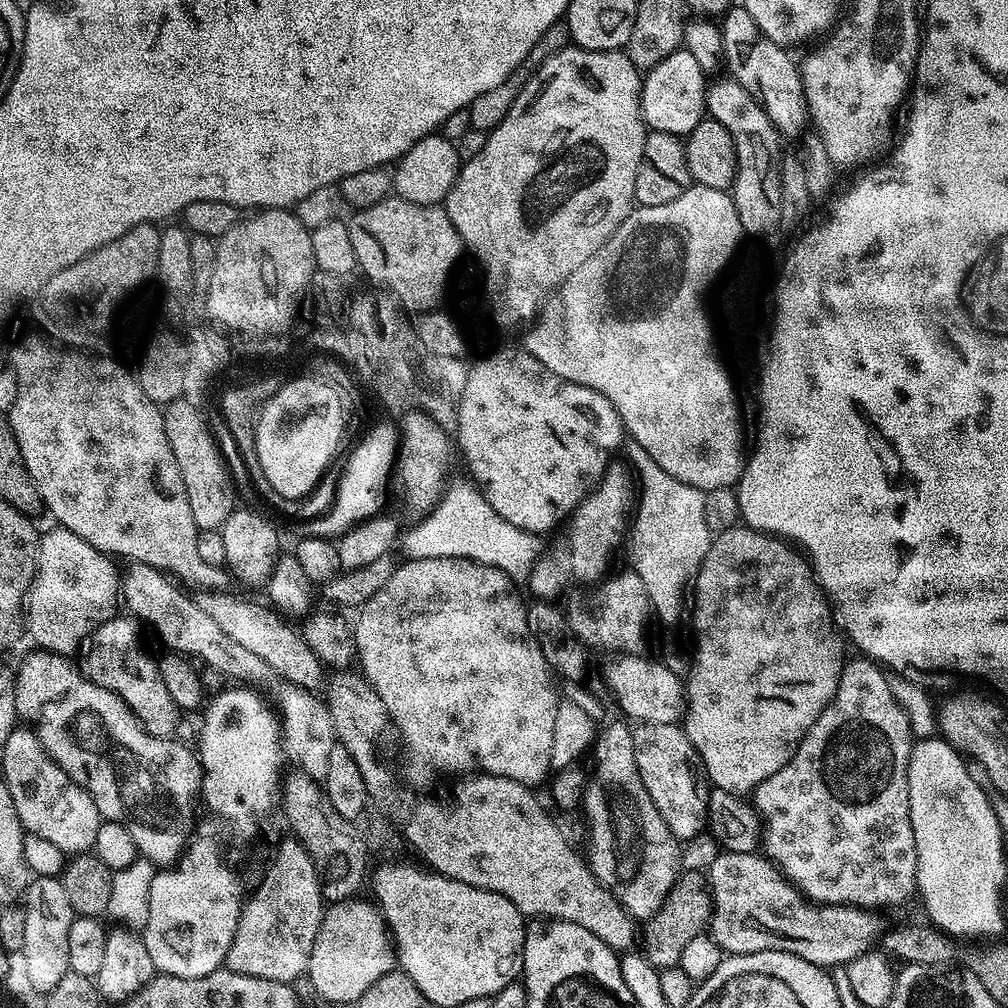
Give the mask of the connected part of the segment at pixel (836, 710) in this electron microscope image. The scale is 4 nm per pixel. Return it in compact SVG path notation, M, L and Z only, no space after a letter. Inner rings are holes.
M867 658L856 659L860 660L849 659L845 663L834 698L826 706L826 710L822 710L818 722L814 722L814 726L810 726L808 733L800 739L790 762L786 762L786 766L782 766L778 774L770 774L770 778L766 778L766 782L762 782L756 788L754 807L762 821L763 851L809 900L817 904L846 904L869 910L881 910L880 908L886 907L887 904L902 903L908 895L916 892L916 847L908 805L908 759L912 753L914 737L909 731L905 712L901 710L890 683L888 684L883 676L885 673Z

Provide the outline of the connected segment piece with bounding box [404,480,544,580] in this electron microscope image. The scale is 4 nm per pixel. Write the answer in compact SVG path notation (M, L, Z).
M453 481L446 489L443 498L436 504L436 508L430 515L417 521L406 536L404 546L411 559L434 558L434 557L458 557L460 559L478 561L480 564L494 565L500 568L513 580L529 576L535 562L539 561L544 550L544 542L537 533L522 530L507 522L500 514L493 510L476 486L466 482Z

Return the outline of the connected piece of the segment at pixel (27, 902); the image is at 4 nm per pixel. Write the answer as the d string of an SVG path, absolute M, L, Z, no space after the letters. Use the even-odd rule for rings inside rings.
M38 876L29 883L22 904L26 918L26 936L22 956L28 963L32 984L47 994L58 986L68 971L70 962L69 935L74 913L70 898L66 898L63 883L54 876Z

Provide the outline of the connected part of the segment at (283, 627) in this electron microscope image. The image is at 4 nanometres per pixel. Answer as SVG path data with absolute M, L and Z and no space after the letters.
M202 594L197 597L197 603L207 609L207 613L218 623L223 631L234 642L241 643L246 650L253 651L258 657L262 658L272 668L273 672L278 673L284 680L290 681L291 684L300 685L303 688L315 691L321 687L322 676L320 680L320 672L324 670L323 665L317 656L308 646L306 646L303 637L299 631L294 632L287 624L289 624L276 610L269 605L262 605L252 600L240 598L234 594Z

